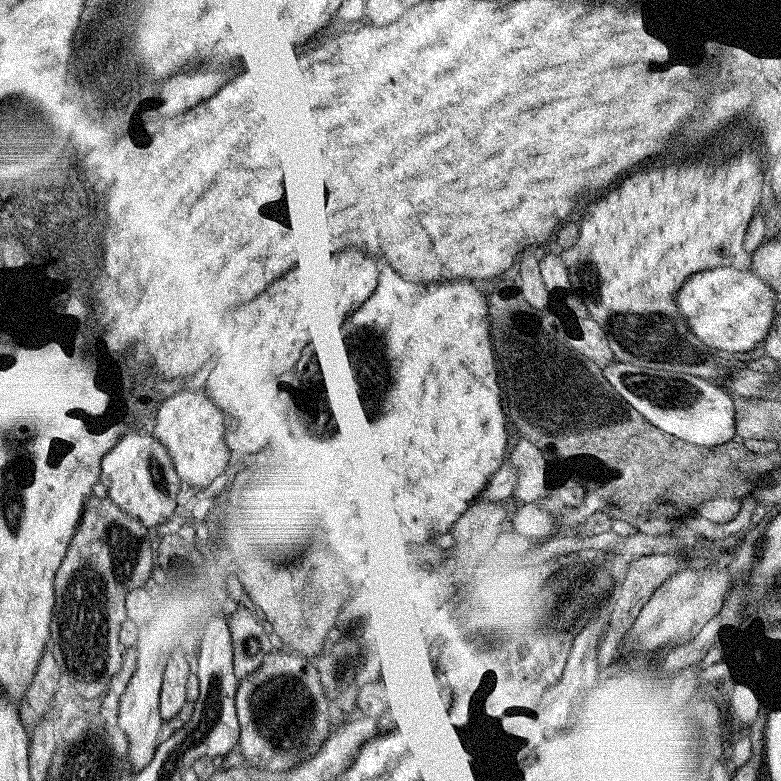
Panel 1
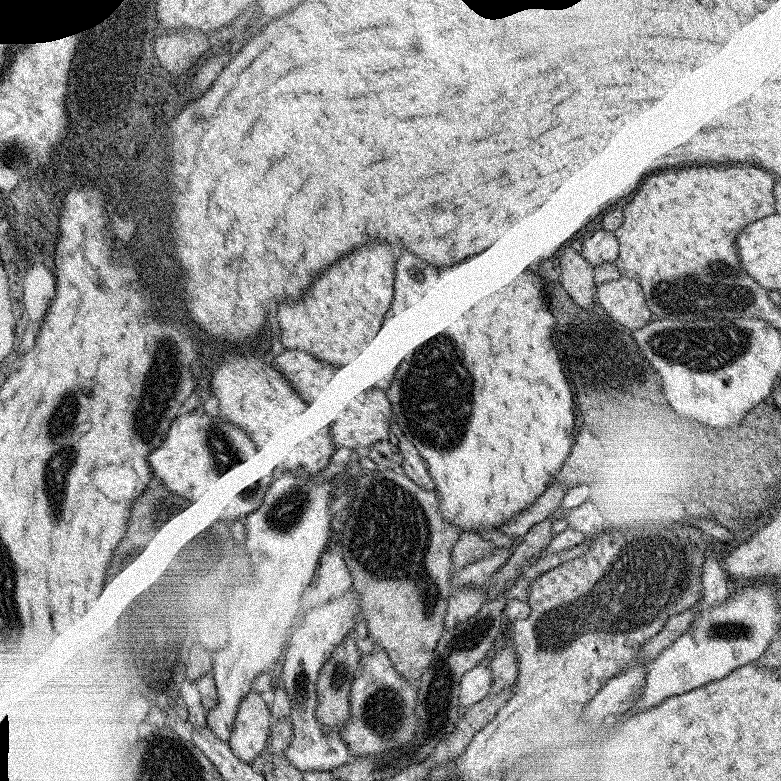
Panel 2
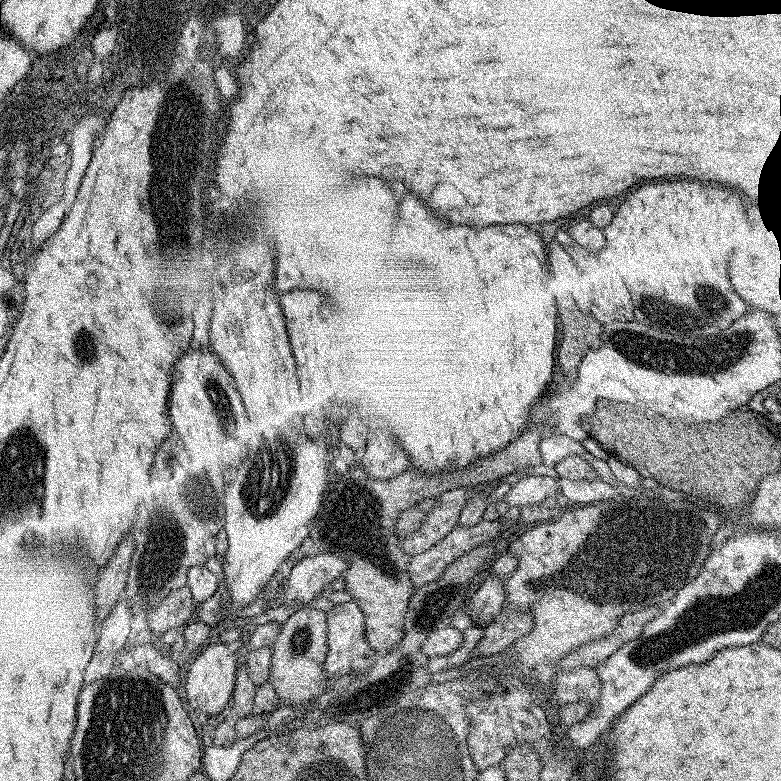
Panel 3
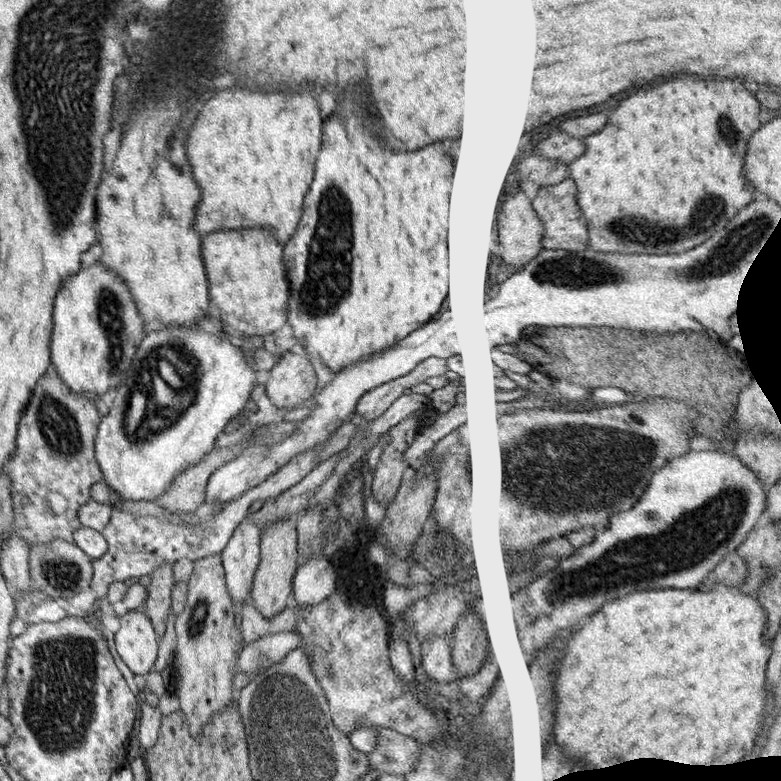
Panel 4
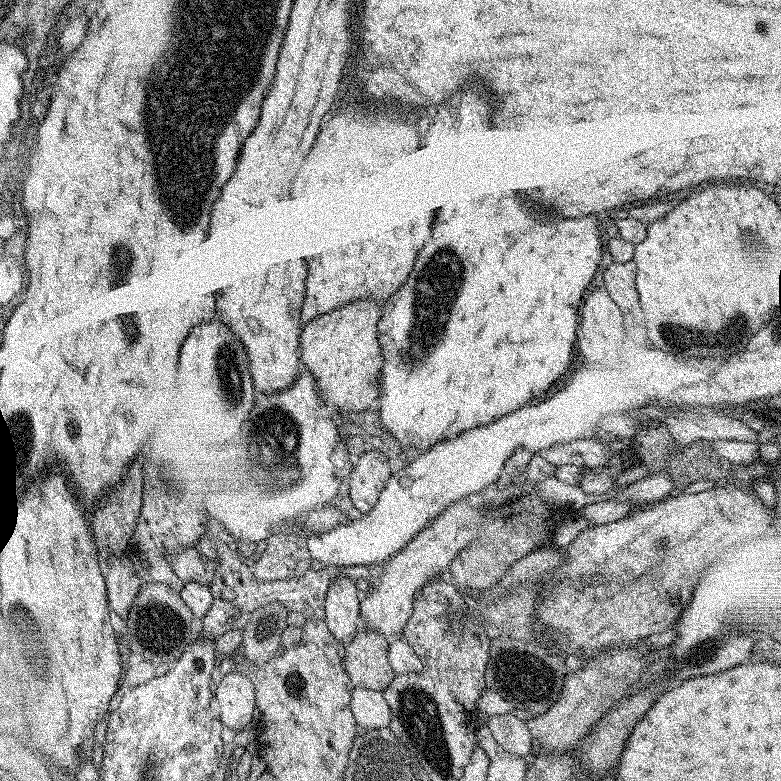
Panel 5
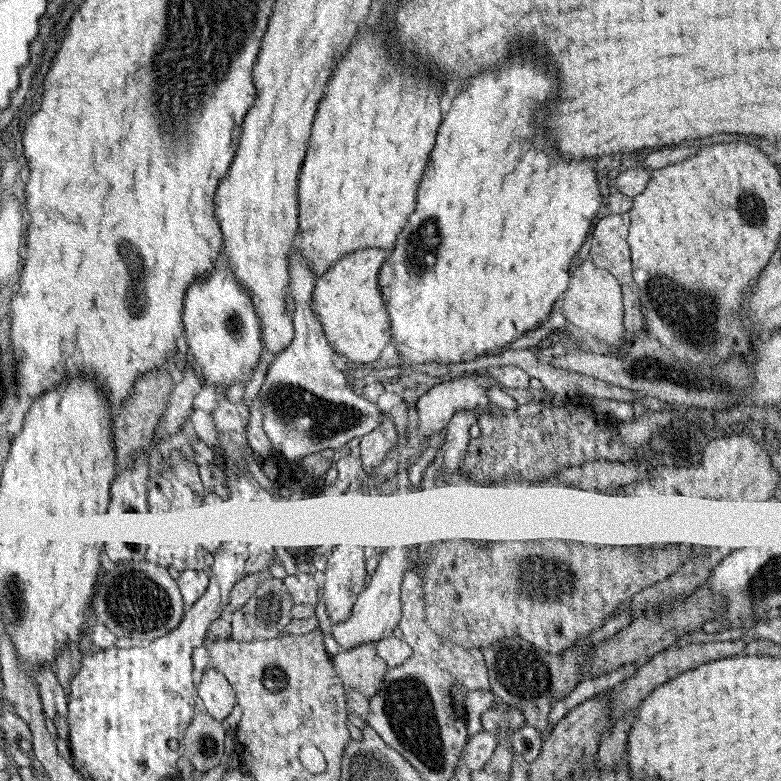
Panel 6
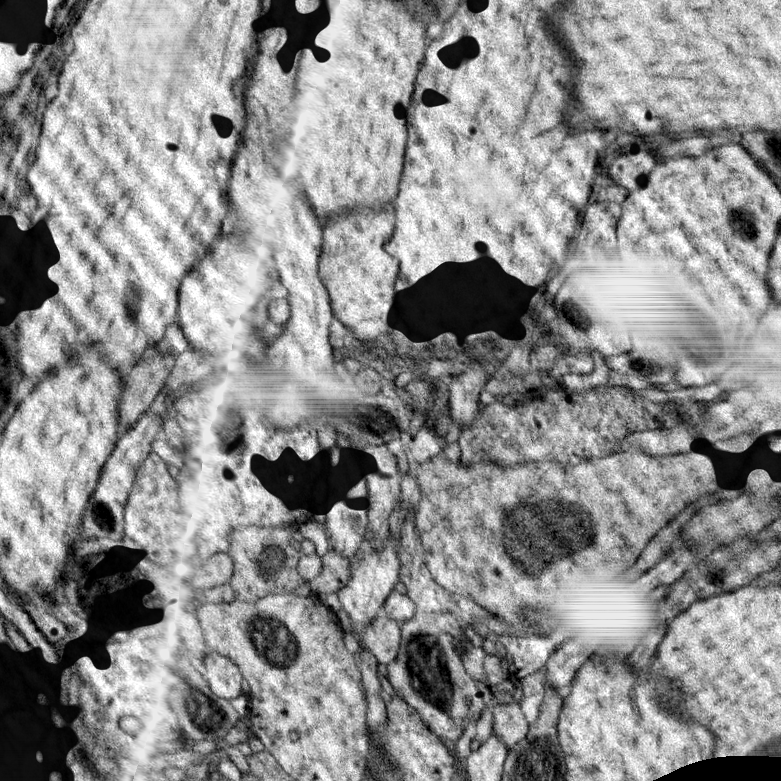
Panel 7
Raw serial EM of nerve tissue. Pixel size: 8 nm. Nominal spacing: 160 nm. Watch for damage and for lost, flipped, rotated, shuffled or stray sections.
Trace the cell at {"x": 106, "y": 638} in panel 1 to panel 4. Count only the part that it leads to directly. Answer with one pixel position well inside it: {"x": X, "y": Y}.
{"x": 49, "y": 478}

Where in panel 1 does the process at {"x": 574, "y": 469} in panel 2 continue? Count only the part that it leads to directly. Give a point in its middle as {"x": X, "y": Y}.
{"x": 534, "y": 488}

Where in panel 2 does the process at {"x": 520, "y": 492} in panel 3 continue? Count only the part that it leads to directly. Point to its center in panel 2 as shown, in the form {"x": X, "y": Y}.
{"x": 587, "y": 518}

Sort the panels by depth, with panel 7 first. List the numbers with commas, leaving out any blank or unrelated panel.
7, 6, 5, 4, 3, 2, 1

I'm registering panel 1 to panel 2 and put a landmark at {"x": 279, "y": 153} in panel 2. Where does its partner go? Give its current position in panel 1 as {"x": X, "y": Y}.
{"x": 264, "y": 161}

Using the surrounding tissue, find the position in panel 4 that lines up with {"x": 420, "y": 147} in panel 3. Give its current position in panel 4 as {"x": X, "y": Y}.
{"x": 337, "y": 72}

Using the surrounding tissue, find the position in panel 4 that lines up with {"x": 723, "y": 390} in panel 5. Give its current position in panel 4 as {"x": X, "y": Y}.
{"x": 673, "y": 296}

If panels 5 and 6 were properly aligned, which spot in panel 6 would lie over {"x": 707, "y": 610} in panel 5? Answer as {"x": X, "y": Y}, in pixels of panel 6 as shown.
{"x": 691, "y": 621}

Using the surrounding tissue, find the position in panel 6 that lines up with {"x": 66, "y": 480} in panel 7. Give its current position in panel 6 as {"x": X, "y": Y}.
{"x": 87, "y": 459}

